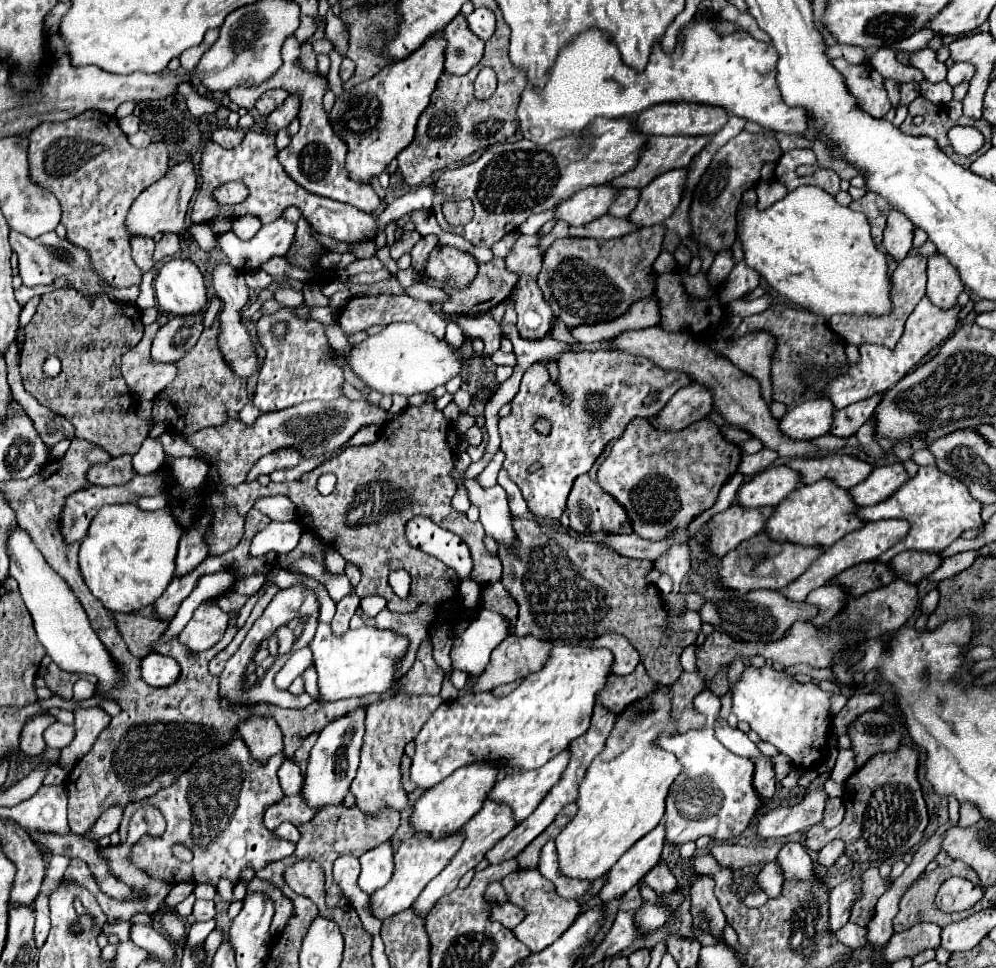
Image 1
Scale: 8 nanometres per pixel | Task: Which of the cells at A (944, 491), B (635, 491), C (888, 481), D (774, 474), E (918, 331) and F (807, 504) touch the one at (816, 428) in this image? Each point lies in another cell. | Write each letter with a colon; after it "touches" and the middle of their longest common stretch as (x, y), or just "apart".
A: apart
B: apart
C: apart
D: apart
E: touches (829, 400)
F: apart

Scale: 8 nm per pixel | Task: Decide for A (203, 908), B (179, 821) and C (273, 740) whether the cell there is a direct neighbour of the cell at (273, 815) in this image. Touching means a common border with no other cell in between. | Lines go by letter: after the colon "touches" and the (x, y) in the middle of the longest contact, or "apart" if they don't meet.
A: apart
B: touches (265, 811)
C: apart

